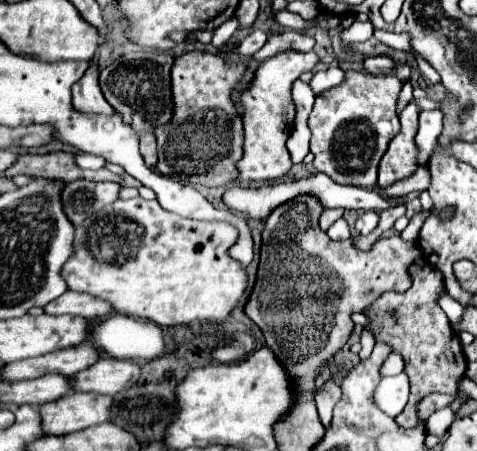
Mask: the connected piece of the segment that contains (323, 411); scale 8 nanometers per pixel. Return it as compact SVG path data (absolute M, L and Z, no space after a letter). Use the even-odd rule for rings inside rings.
M327 383L323 389L317 391L315 395L315 403L317 403L317 411L319 411L319 419L323 423L323 427L329 427L329 421L333 419L333 407L337 405L337 401L341 399L341 387L337 383Z

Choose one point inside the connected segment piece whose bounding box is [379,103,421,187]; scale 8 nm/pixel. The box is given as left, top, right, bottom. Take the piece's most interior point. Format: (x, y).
(400, 161)

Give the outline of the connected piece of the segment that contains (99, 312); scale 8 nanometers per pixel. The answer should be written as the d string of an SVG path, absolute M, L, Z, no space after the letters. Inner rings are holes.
M67 291L61 297L53 299L49 305L43 307L45 313L49 315L79 315L85 319L99 319L107 317L111 313L117 313L113 305L107 301L101 301L97 297L91 297L89 293L77 293L77 291Z

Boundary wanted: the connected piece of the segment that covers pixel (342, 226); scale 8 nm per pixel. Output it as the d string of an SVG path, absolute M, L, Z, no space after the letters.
M337 219L329 229L327 229L327 235L333 239L333 241L341 241L341 239L349 239L349 225L345 219Z

